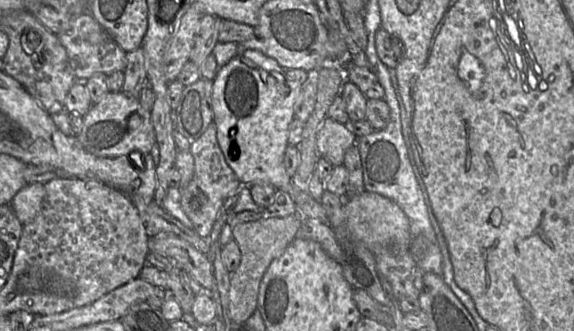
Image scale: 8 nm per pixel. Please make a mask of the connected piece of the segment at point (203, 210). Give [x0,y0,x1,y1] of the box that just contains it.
[181,122,242,237]

